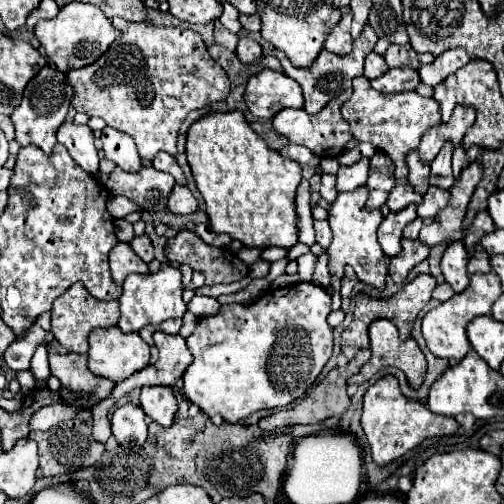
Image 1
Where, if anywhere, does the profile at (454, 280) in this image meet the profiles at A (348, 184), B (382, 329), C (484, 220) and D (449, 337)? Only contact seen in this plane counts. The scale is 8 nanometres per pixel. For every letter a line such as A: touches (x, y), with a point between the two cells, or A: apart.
A: apart
B: apart
C: touches (465, 248)
D: touches (466, 287)

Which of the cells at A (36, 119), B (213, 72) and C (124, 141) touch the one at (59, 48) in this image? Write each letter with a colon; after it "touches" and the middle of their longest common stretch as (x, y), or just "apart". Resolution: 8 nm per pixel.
A: touches (57, 68)
B: touches (99, 56)
C: apart

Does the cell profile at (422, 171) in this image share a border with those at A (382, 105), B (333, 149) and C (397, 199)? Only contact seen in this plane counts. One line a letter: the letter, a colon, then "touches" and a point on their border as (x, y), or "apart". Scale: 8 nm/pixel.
A: touches (407, 162)
B: apart
C: touches (414, 189)

